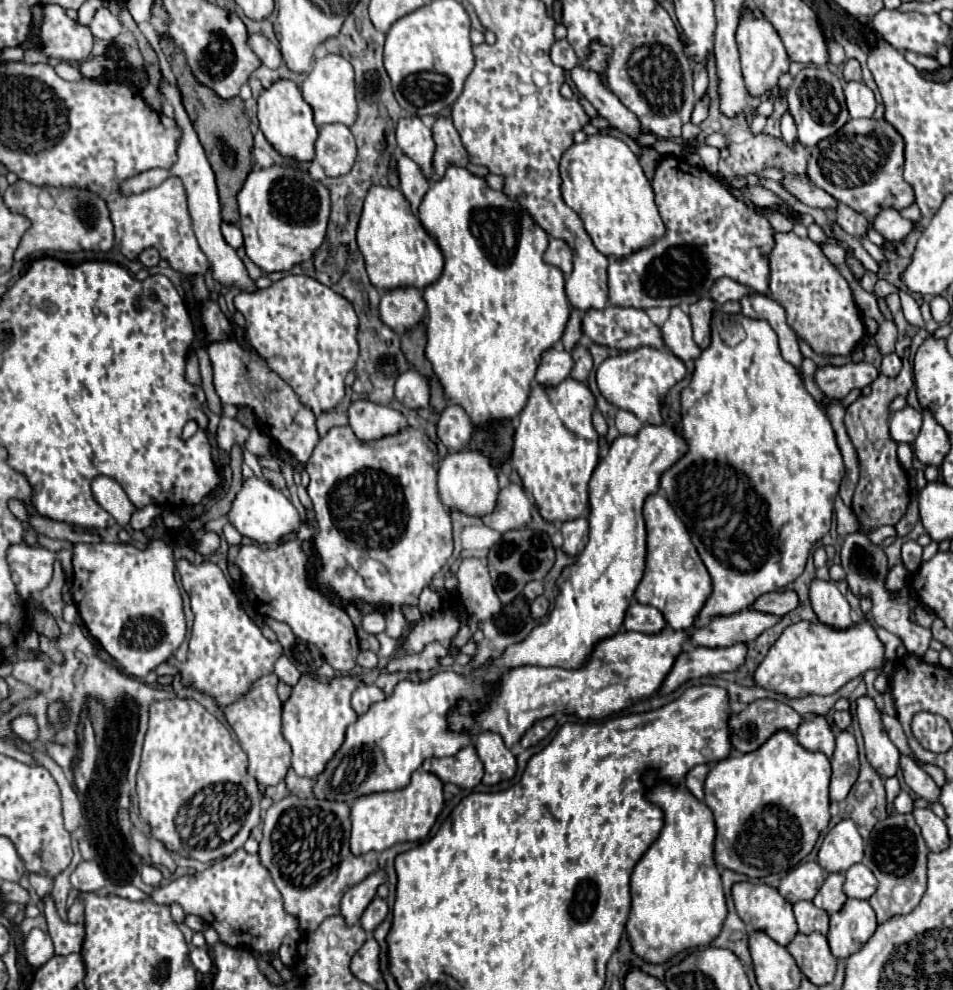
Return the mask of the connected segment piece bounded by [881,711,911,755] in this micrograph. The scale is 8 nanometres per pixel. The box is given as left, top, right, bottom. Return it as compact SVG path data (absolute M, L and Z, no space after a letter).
M881 711L881 721L883 721L883 727L885 727L887 735L889 735L889 737L891 737L891 741L895 743L895 747L897 747L901 753L905 753L905 755L911 755L911 749L909 749L909 745L907 745L905 733L903 733L903 729L901 729L901 723L897 721L897 717L893 717L893 715L887 715L885 711Z

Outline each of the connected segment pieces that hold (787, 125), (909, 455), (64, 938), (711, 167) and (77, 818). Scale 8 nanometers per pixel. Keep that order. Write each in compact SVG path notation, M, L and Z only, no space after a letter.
M789 111L783 113L781 131L783 131L783 141L785 141L787 145L795 145L795 141L797 141L797 129L795 129L795 121L793 121L793 117L789 115Z
M901 443L899 449L897 449L897 457L899 457L901 467L903 467L905 471L909 471L909 469L911 469L911 461L913 461L913 451L911 451L911 447L905 445L905 443Z
M49 897L43 899L45 901L45 917L47 917L47 933L53 939L55 945L55 955L71 955L71 953L79 953L83 939L85 939L85 929L83 925L71 925L67 921L61 921L61 917L55 911L55 903Z
M702 145L696 148L689 148L687 151L697 153L702 159L704 168L712 174L717 174L720 161L719 149L709 145Z
M33 755L33 759L43 765L45 769L49 769L49 773L55 777L61 795L63 795L63 817L65 817L65 829L67 831L75 831L81 823L83 811L81 811L81 803L77 799L77 793L73 789L73 783L69 781L69 777L65 775L65 771L49 757L49 755Z

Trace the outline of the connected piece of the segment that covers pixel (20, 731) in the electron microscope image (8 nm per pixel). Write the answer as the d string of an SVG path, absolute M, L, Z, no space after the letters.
M31 715L17 717L11 723L11 727L13 727L13 735L25 739L27 743L31 743L37 737L37 723L35 723L35 717L31 717Z

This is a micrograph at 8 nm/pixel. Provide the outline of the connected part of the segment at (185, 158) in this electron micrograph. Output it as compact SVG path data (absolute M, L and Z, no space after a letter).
M161 77L159 91L165 99L171 101L171 105L175 109L175 123L181 131L181 137L177 141L177 157L179 159L169 169L169 173L183 181L183 187L187 191L187 207L189 207L189 215L193 221L193 229L195 229L201 251L207 255L207 259L211 263L213 279L219 281L223 287L237 287L241 291L257 291L255 281L249 277L243 261L237 257L235 249L229 247L221 235L221 229L219 229L221 227L221 209L219 209L219 197L217 197L217 187L215 187L215 173L213 173L213 169L205 157L205 151L197 139L197 133L195 133L195 129L193 129L193 125L191 125L191 121L183 109L179 87L173 81L169 81L169 77Z

